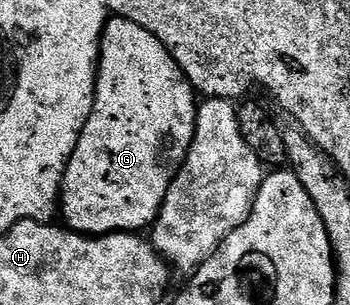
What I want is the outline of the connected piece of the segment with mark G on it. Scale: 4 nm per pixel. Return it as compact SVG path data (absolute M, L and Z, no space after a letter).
M112 16L103 28L93 111L79 133L77 147L63 176L62 224L75 233L88 235L146 230L161 211L165 195L187 157L198 110L195 88L161 39L129 19Z

